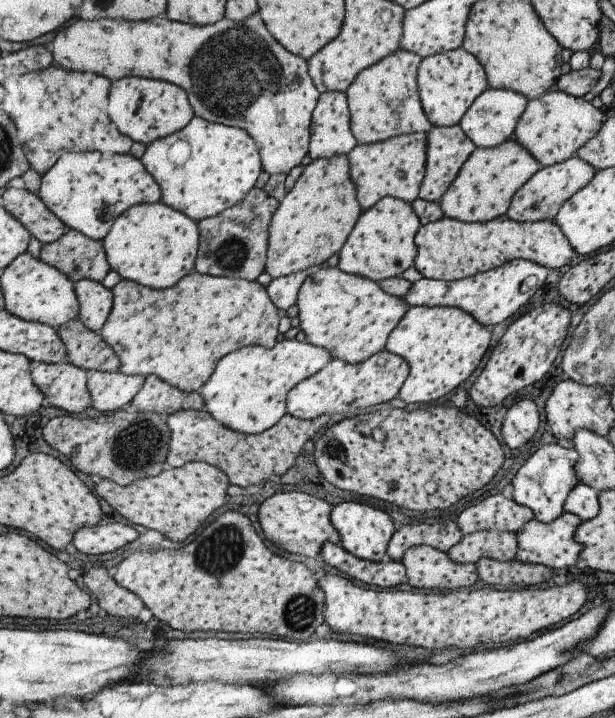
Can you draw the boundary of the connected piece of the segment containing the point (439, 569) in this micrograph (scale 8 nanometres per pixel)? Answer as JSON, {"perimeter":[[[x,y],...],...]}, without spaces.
{"perimeter":[[[418,545],[409,548],[404,553],[401,562],[405,566],[406,582],[414,588],[424,588],[424,590],[453,590],[468,589],[479,580],[479,572],[477,563],[474,564],[458,564],[455,563],[448,553],[435,549],[430,545]]]}

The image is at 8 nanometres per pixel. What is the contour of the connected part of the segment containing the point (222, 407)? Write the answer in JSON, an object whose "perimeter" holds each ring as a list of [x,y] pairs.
{"perimeter":[[[285,339],[272,349],[248,345],[218,362],[208,382],[200,387],[204,411],[232,430],[255,435],[274,426],[286,413],[287,395],[298,383],[316,374],[332,360],[329,350],[309,342]]]}

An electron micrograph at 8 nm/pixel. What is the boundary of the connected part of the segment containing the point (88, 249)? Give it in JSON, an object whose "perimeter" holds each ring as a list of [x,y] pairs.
{"perimeter":[[[67,229],[59,239],[43,244],[39,259],[57,268],[73,283],[81,279],[101,282],[111,271],[103,241],[92,239],[76,229]]]}

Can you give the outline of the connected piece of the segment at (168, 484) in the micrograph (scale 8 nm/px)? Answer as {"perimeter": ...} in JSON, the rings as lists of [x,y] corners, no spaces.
{"perimeter":[[[192,461],[177,469],[167,467],[155,477],[137,480],[125,487],[110,479],[102,479],[95,491],[126,520],[138,524],[140,529],[154,529],[174,542],[184,542],[226,502],[229,484],[229,476],[223,470],[204,461]]]}

